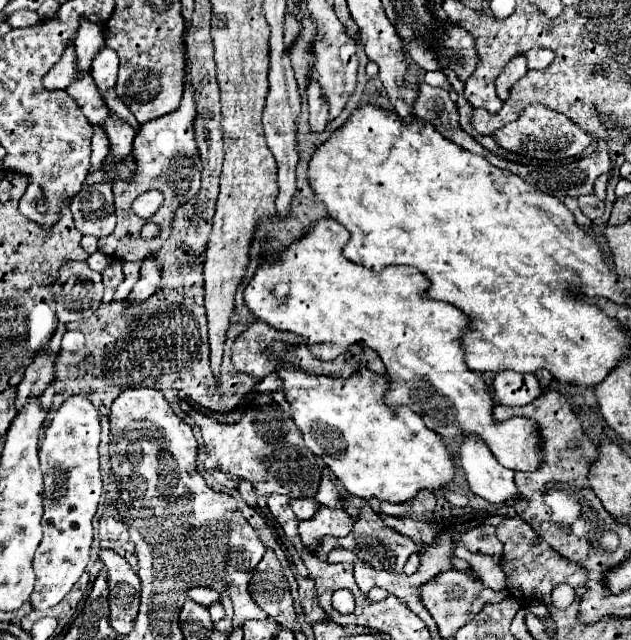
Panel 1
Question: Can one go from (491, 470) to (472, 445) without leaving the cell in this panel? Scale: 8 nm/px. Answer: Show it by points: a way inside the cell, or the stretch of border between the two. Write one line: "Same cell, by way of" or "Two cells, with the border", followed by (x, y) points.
Same cell, by way of (478, 460)

